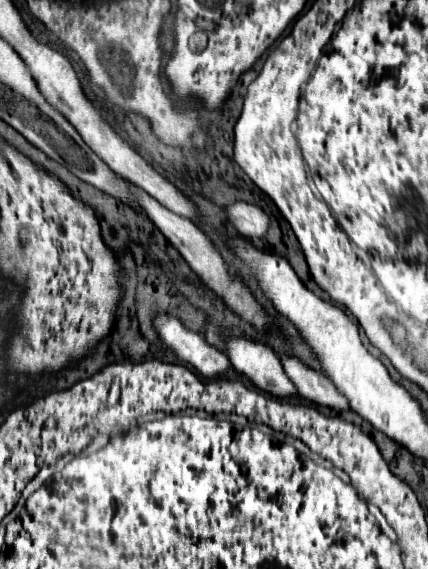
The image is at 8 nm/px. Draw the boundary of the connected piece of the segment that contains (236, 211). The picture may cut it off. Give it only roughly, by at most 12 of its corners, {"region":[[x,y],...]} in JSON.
{"region":[[250,202],[228,206],[228,218],[244,236],[264,236],[270,218]]}

